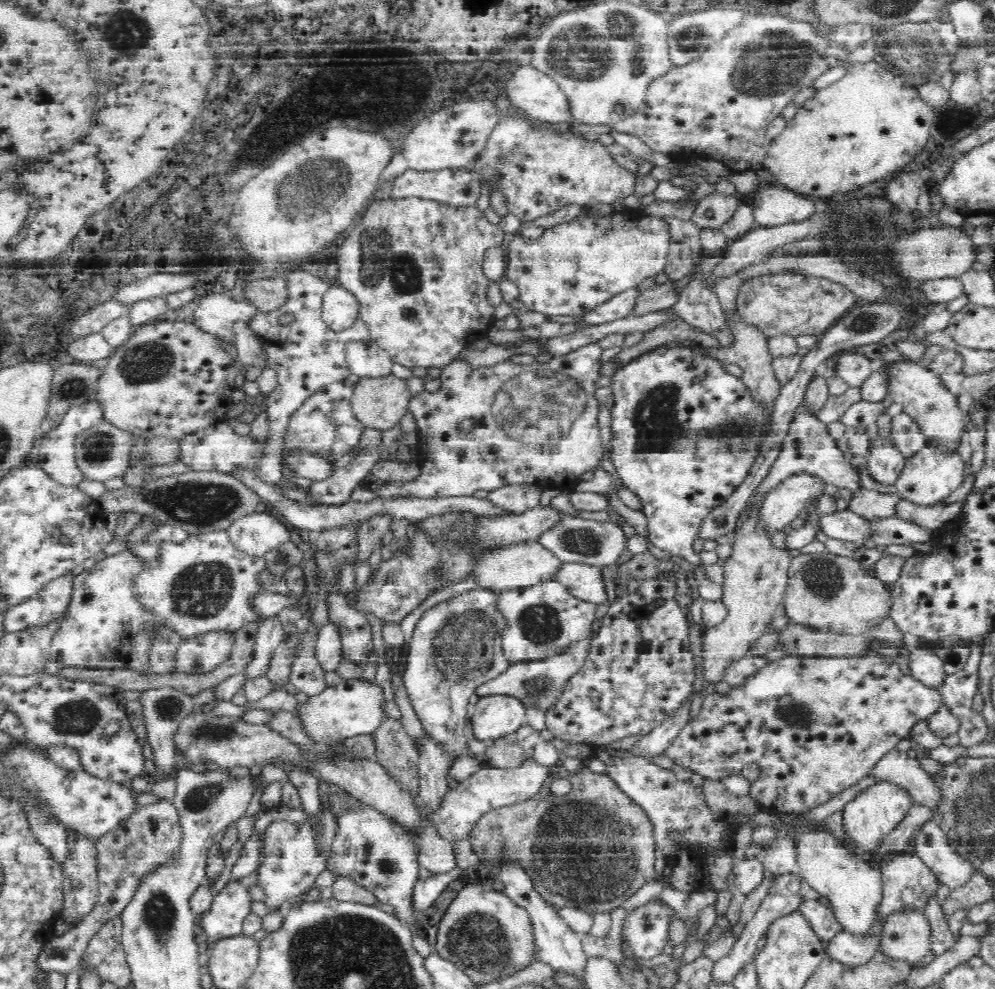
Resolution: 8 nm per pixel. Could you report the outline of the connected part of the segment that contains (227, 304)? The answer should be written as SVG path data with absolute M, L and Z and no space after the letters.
M226 294L206 296L196 310L195 325L208 334L215 335L225 345L232 344L235 322L248 322L256 309L248 301L234 301Z

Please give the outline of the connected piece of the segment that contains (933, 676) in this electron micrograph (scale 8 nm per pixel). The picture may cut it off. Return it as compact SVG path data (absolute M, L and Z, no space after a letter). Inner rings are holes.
M915 649L912 653L908 653L908 663L909 674L925 685L941 686L947 677L942 660L932 650Z

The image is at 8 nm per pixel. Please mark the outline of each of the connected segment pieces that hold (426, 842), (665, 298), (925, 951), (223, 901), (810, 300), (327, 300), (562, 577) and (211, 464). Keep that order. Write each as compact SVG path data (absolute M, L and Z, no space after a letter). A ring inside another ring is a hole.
M424 832L422 838L422 856L419 858L422 868L433 876L448 874L458 869L454 857L454 847L448 841L440 840L434 832Z
M668 281L664 285L656 285L651 289L640 292L630 315L632 317L643 317L646 314L673 308L677 303L678 295L672 288L673 282Z
M922 911L911 913L898 913L892 915L880 928L879 952L887 960L896 964L908 965L910 970L920 968L922 960L930 954L931 950L931 926L926 921Z
M252 873L239 881L229 882L213 896L210 910L199 916L207 950L212 950L221 940L242 935L242 922L250 914L251 899L247 889L254 886L256 877Z
M786 273L743 284L736 308L746 322L759 326L766 336L788 334L796 339L800 335L824 332L855 306L856 299L855 294L840 283Z
M332 284L323 294L321 319L334 332L350 328L359 319L360 311L360 301L338 284Z
M561 563L554 580L579 600L600 604L607 601L601 569L580 563Z
M220 423L214 428L200 429L193 438L180 439L181 458L184 464L195 470L213 470L214 467L222 467L223 472L234 468L252 468L259 466L261 462L262 445L256 445L248 436L240 436L234 433L230 425Z

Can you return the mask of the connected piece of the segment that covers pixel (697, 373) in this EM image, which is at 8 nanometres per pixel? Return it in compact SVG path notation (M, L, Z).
M672 341L660 345L633 359L623 365L611 376L609 385L611 398L614 399L614 406L611 408L610 428L612 440L610 441L610 462L614 468L614 480L619 486L624 486L628 494L632 492L640 502L642 502L642 512L646 516L647 531L651 544L660 550L666 550L672 556L680 556L687 560L691 565L703 565L700 554L695 553L693 549L694 540L696 540L700 527L707 520L708 514L712 510L719 509L722 504L726 504L727 498L730 498L748 478L751 466L762 456L762 446L764 438L770 434L770 422L774 416L774 410L760 407L752 392L748 390L748 385L742 379L730 374L727 368L719 359L713 358L708 352L702 352L701 347L696 345L684 346L682 341Z

